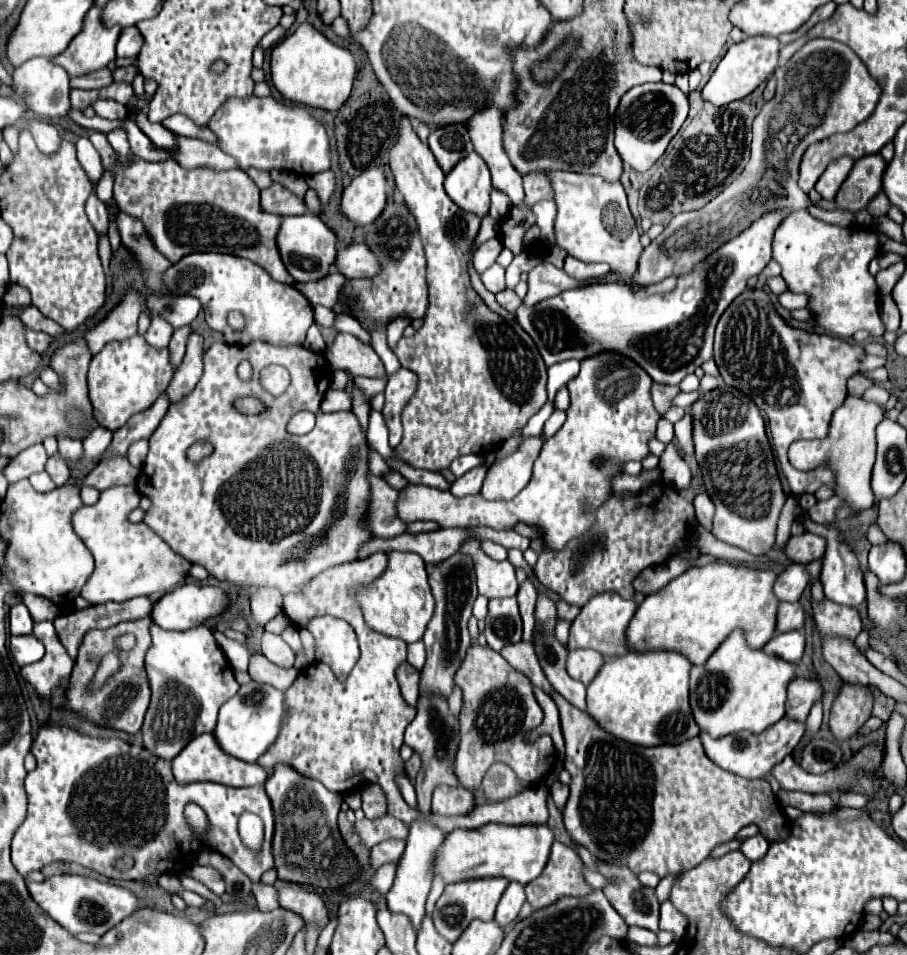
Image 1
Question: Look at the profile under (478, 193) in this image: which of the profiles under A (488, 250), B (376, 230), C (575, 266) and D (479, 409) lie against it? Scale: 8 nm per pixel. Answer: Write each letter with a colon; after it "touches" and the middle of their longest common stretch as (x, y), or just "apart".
A: apart
B: apart
C: apart
D: touches (455, 203)

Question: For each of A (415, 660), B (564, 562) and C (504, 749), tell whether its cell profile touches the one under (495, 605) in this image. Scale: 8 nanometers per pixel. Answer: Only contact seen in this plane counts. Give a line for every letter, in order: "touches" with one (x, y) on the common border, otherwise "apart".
A: apart
B: apart
C: touches (492, 648)

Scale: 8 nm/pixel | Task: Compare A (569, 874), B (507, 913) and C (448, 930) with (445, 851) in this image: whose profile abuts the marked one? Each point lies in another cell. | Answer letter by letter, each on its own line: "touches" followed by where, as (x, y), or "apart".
A: touches (544, 866)
B: touches (518, 882)
C: touches (479, 878)

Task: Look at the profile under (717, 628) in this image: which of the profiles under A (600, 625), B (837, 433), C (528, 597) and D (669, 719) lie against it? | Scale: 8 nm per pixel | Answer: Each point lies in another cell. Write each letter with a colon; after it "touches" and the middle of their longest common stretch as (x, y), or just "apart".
A: touches (627, 629)
B: apart
C: apart
D: touches (665, 650)

